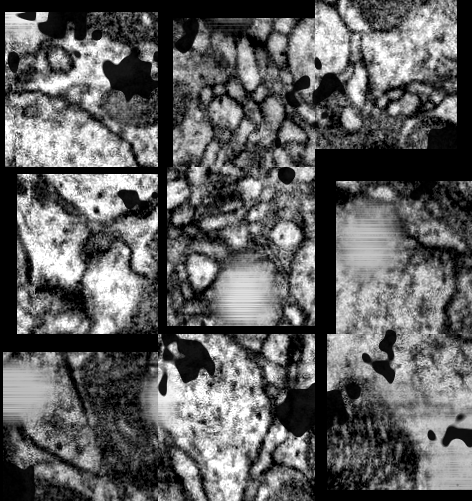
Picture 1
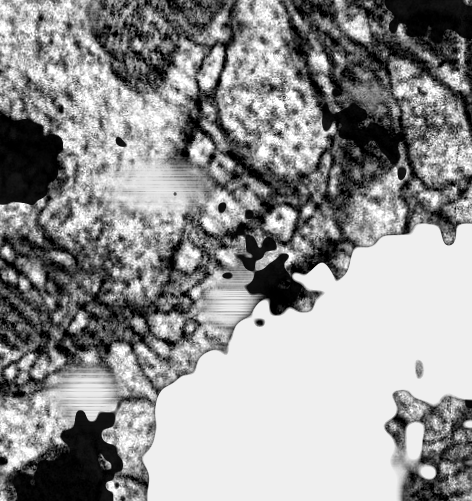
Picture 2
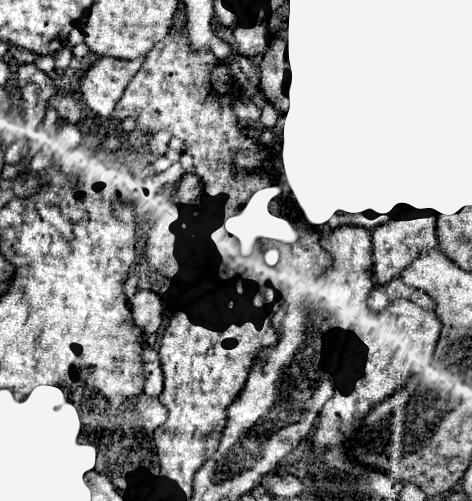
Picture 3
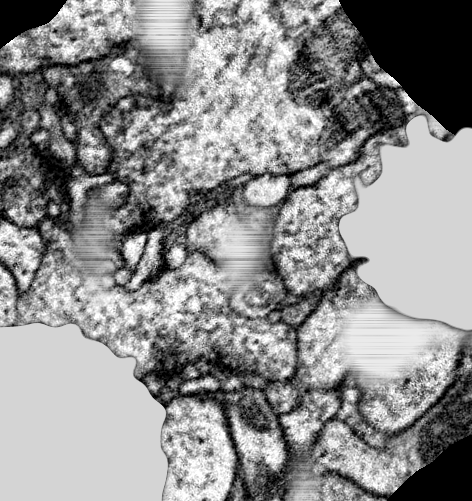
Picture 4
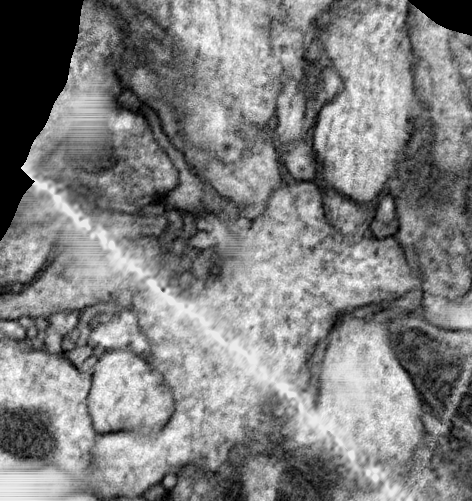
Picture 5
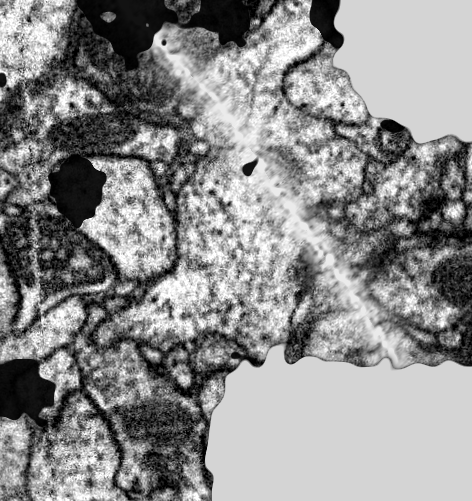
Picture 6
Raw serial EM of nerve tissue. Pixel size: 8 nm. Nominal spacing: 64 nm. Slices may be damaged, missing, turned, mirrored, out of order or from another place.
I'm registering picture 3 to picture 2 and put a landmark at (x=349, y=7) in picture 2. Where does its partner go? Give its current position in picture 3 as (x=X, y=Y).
(x=281, y=458)

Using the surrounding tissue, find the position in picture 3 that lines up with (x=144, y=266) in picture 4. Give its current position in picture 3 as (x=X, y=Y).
(x=171, y=186)

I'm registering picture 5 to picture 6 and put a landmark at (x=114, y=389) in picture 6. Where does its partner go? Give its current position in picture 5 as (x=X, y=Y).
(x=453, y=228)

